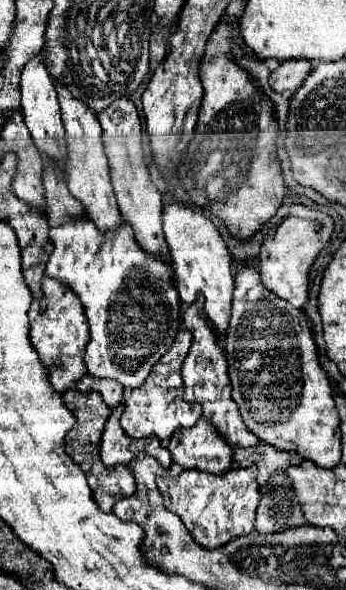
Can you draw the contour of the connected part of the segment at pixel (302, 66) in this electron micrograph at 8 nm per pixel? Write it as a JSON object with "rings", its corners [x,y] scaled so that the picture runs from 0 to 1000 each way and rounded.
{"rings":[[[815,105],[775,132],[780,149],[838,166],[890,129],[890,119],[902,119],[896,105]]]}

